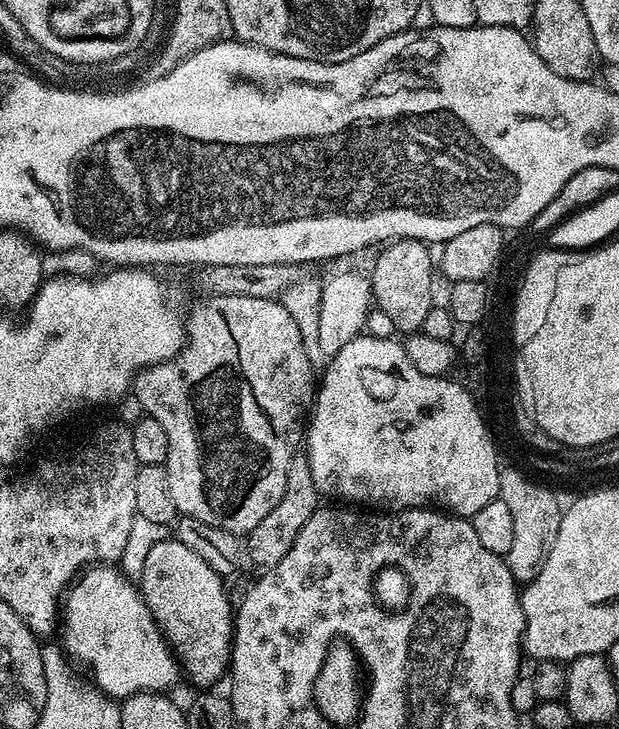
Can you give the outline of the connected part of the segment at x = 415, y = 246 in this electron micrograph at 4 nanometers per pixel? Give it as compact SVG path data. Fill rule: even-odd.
M393 240L385 243L379 249L380 257L376 260L376 265L373 266L372 272L370 271L370 279L372 281L372 298L377 309L381 308L384 311L384 316L397 328L401 334L419 333L423 320L426 319L426 314L430 314L430 310L434 307L434 300L432 300L432 268L434 272L434 256L431 256L429 245L423 240Z

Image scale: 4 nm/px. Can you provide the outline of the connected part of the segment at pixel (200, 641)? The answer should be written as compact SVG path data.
M169 538L150 550L138 578L140 595L148 603L168 647L176 653L176 659L185 677L197 684L197 689L208 690L220 679L225 679L232 658L234 635L234 604L228 601L224 589L225 577L217 574L199 554L182 546L175 538Z

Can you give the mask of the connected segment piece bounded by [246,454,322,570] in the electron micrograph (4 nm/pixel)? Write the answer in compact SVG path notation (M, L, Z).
M297 454L290 458L290 466L286 470L286 490L282 494L282 502L254 526L254 530L246 537L246 556L249 561L261 564L261 569L273 568L282 558L286 558L286 550L294 546L294 538L298 538L298 530L310 522L310 514L314 514L321 503L321 493L314 486L314 474L310 474L310 462L307 455Z

